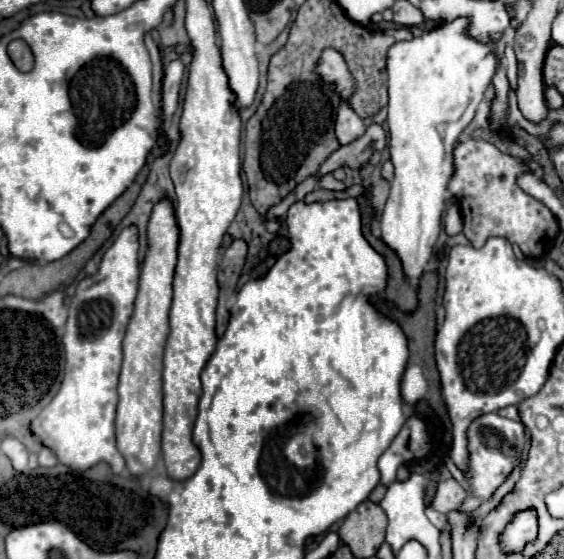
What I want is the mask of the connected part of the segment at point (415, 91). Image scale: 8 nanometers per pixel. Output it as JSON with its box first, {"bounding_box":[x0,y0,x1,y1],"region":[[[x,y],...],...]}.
{"bounding_box":[380,17,498,279],"region":[[[458,17],[452,23],[442,23],[432,31],[422,33],[410,41],[398,41],[388,51],[388,95],[387,126],[390,133],[390,155],[394,165],[394,179],[390,183],[390,195],[380,219],[380,237],[384,243],[396,251],[404,265],[404,273],[410,279],[418,279],[424,265],[432,257],[432,247],[442,229],[442,213],[454,201],[448,199],[448,181],[452,179],[452,153],[464,133],[464,129],[474,119],[478,103],[488,89],[498,55],[494,51],[494,41],[480,43],[468,35],[470,19]]]}

